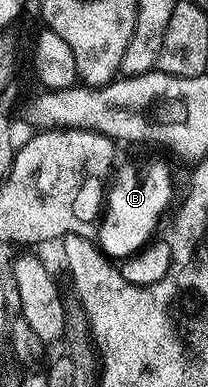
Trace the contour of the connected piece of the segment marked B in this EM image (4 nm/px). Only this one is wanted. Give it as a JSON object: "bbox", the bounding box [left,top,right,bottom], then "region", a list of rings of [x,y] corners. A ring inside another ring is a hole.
{"bbox":[95,159,173,261],"region":[[[151,159],[139,165],[127,163],[116,168],[106,192],[102,217],[95,239],[102,254],[113,261],[123,261],[152,240],[163,213],[173,197],[173,179],[168,165]]]}

